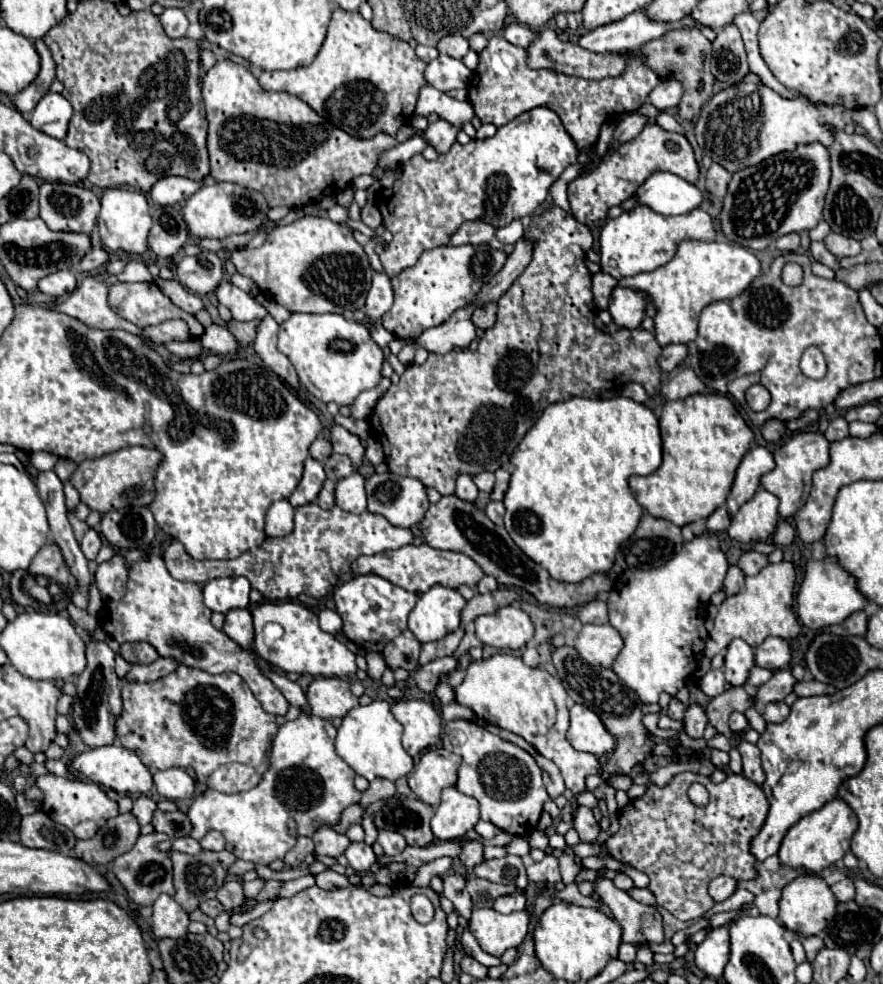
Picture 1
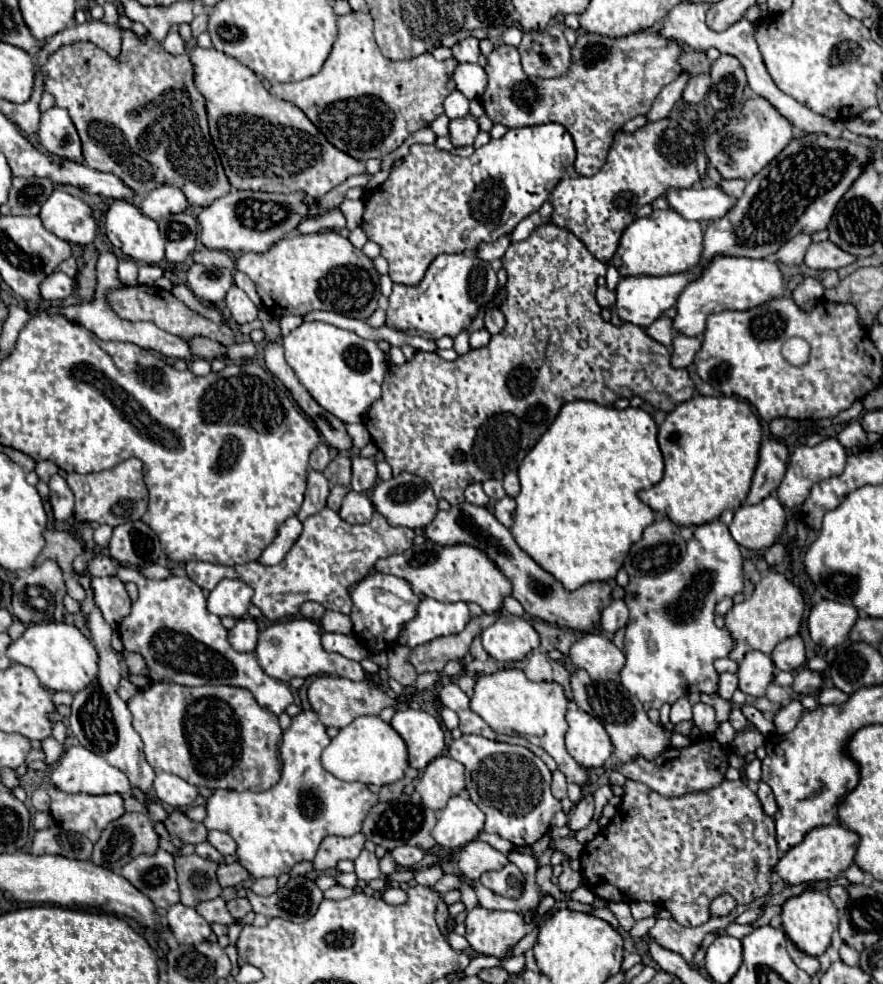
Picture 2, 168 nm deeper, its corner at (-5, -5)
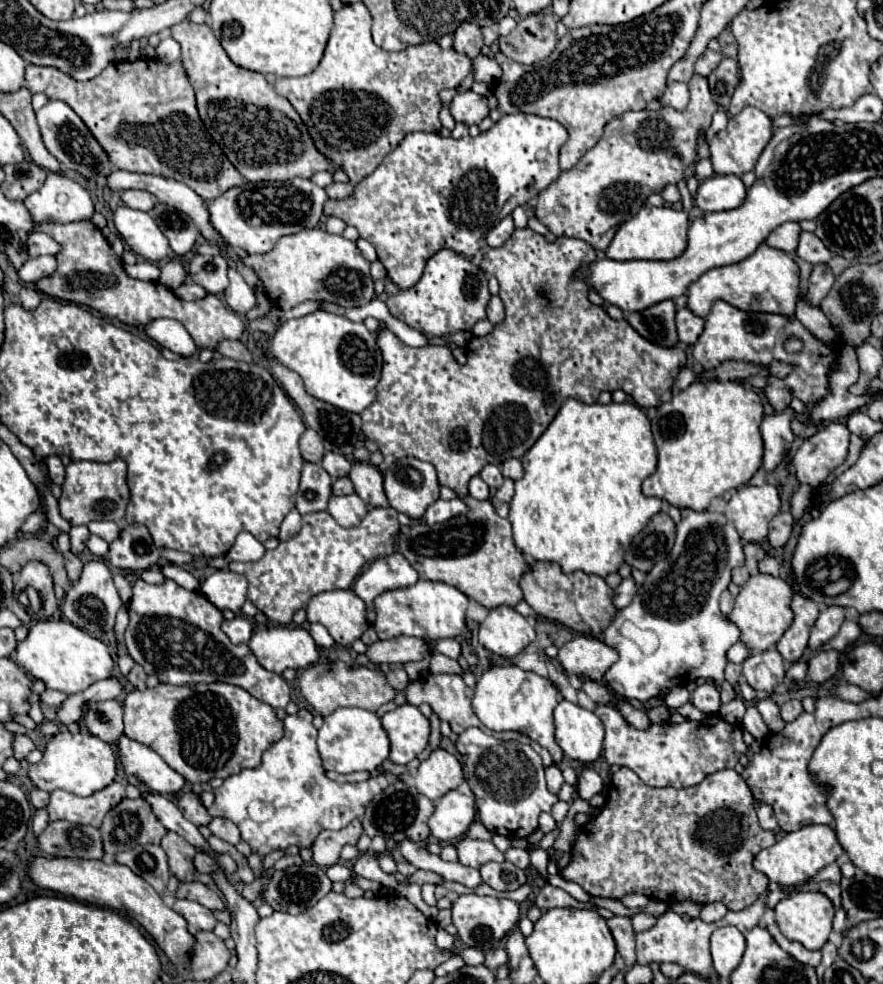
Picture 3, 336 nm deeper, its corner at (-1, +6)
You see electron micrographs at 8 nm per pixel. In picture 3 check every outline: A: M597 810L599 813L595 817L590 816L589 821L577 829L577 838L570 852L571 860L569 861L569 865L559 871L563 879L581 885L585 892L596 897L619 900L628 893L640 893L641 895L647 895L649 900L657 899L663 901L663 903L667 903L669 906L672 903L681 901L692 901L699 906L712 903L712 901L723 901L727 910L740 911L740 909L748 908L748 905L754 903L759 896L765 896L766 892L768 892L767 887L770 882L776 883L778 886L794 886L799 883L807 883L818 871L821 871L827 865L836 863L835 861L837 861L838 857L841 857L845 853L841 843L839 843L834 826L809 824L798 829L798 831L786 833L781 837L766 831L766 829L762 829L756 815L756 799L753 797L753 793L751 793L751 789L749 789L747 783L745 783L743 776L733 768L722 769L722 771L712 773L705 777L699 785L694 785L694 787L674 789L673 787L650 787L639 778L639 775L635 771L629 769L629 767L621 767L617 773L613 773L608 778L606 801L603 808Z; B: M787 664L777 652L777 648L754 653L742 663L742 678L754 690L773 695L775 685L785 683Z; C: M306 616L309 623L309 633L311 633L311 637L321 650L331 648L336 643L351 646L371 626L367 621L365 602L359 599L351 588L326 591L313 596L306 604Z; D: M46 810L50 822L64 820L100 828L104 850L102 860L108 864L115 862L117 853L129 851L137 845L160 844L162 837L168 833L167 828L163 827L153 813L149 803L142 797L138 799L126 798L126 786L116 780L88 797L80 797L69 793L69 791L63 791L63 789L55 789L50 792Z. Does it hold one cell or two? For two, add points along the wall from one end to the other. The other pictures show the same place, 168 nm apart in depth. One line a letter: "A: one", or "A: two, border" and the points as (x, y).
A: two, border (779, 837), (773, 844), (763, 848), (752, 860), (752, 865), (769, 882)
B: one
C: two, border (309, 624), (319, 622), (327, 629), (330, 636), (336, 642)
D: two, border (125, 798), (104, 815), (99, 825), (100, 827)

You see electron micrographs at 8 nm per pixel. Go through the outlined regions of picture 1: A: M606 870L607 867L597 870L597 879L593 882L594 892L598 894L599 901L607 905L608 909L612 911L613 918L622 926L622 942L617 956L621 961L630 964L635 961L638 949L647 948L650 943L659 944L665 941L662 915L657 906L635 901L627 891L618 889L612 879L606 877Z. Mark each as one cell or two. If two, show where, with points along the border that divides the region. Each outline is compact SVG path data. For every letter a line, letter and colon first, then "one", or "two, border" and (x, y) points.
A: two, border (622, 941), (646, 940), (649, 943)

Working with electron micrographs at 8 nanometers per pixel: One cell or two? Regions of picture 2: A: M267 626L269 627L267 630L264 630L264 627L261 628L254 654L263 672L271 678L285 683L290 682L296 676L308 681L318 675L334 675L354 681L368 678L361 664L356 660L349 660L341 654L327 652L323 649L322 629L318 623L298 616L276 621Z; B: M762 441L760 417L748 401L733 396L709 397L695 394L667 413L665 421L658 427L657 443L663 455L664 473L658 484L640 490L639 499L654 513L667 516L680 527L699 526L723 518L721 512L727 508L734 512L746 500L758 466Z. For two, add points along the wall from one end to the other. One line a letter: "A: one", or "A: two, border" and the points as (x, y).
A: one
B: one

